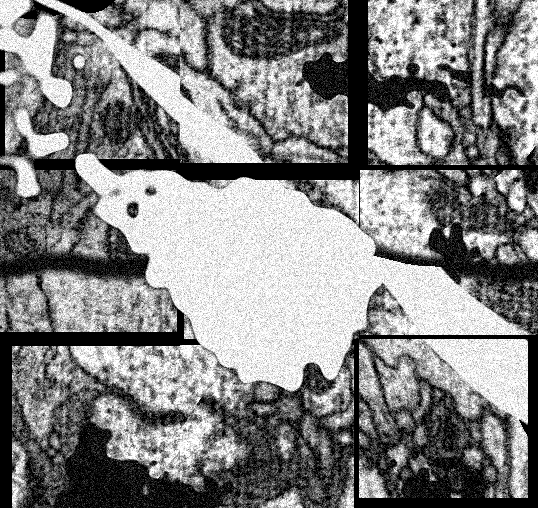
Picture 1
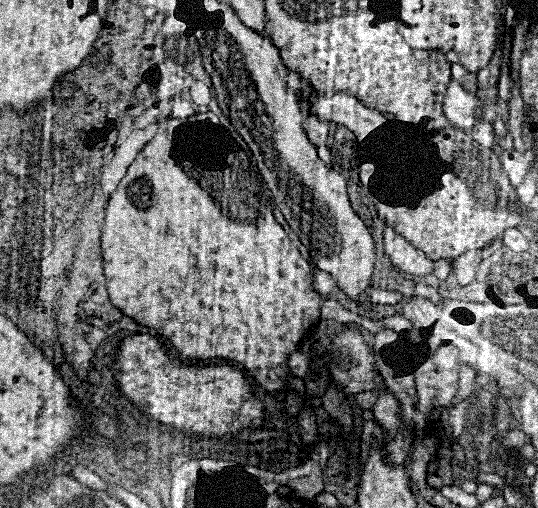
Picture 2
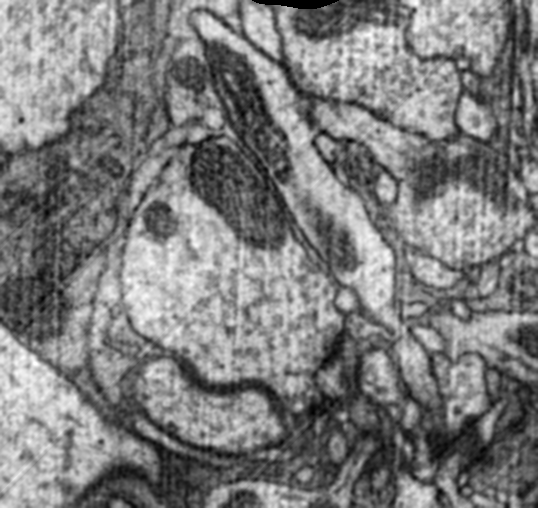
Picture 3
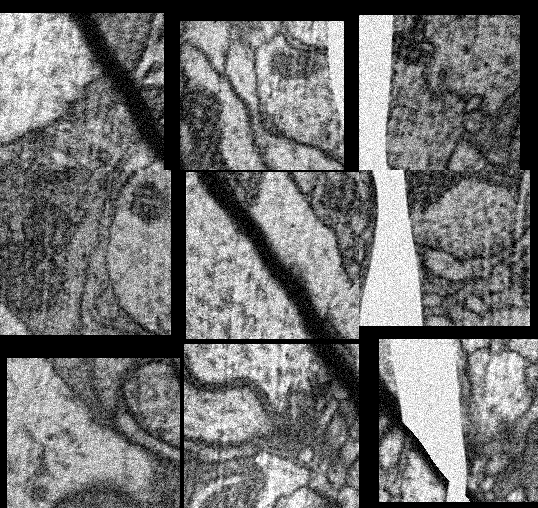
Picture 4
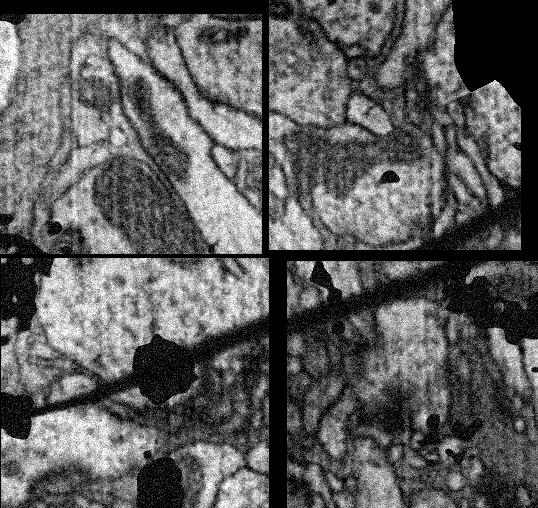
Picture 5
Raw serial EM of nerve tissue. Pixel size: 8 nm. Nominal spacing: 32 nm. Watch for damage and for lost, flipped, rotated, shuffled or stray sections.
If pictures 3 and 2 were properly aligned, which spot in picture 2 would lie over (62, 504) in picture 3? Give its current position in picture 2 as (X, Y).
(31, 474)

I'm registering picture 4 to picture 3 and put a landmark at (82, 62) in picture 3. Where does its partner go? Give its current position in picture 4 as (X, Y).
(79, 48)

